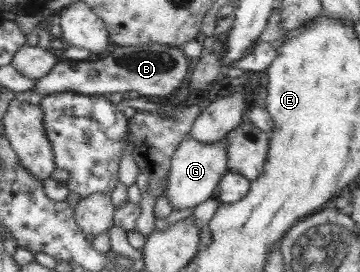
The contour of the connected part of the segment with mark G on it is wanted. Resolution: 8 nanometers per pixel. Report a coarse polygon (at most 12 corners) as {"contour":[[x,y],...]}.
{"contour":[[185,135],[164,194],[172,210],[214,196],[227,172],[226,136]]}

